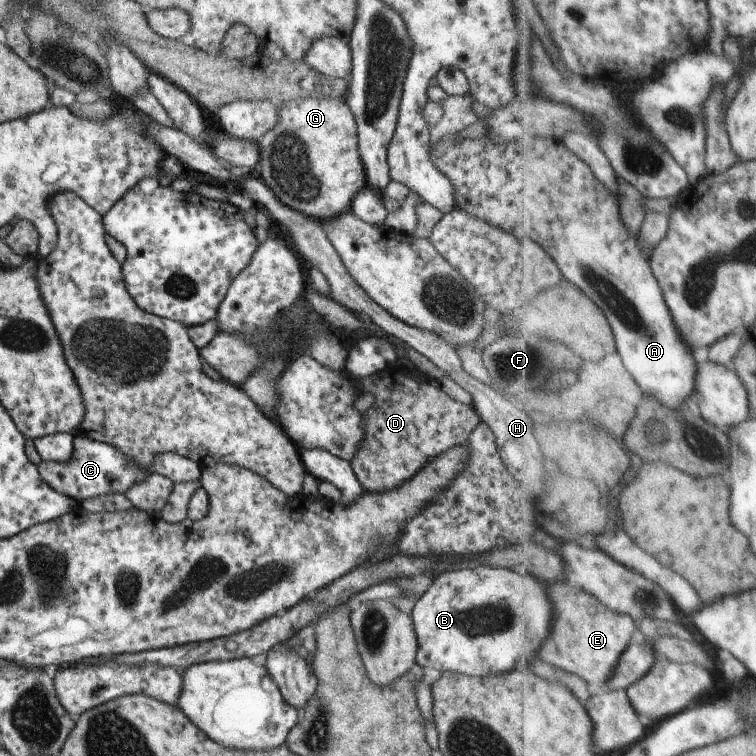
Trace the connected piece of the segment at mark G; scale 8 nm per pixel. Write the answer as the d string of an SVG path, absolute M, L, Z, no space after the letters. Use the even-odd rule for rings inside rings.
M300 96L282 103L280 108L279 121L257 141L261 156L259 176L282 204L311 219L326 222L350 211L353 198L366 186L367 178L358 148L355 116L347 102L342 97Z

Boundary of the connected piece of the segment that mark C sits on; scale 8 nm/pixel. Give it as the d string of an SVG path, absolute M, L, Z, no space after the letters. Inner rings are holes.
M75 435L73 442L73 457L66 462L52 462L52 461L40 461L37 464L38 472L44 482L47 482L54 490L65 494L67 497L74 499L76 502L89 499L95 496L102 496L111 492L119 492L125 494L125 490L133 485L136 481L140 482L144 477L147 477L153 470L146 471L137 467L131 462L131 458L125 458L125 456L117 451L113 446L91 441L88 437L81 435Z

